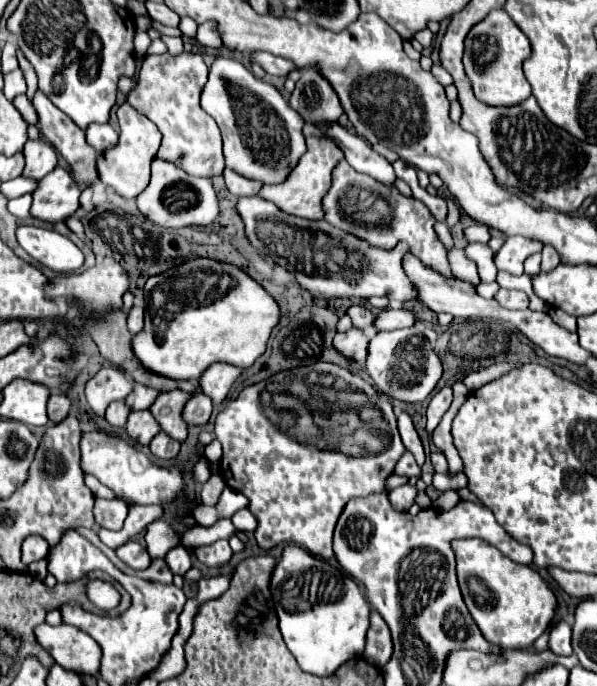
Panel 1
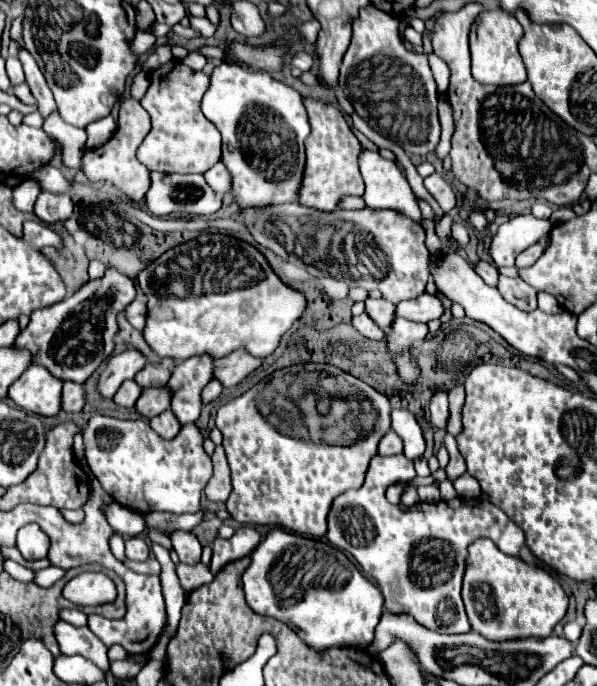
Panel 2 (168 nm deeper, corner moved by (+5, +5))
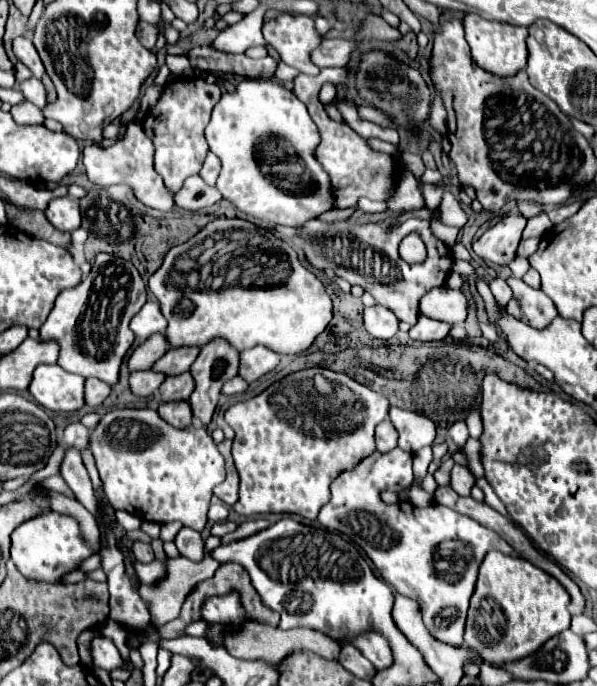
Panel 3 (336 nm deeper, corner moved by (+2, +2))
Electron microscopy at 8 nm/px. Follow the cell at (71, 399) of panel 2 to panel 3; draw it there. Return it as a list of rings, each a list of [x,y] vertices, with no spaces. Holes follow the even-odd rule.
[[[85,379],[85,405],[87,407],[99,407],[107,395],[109,395],[111,387],[99,379]]]

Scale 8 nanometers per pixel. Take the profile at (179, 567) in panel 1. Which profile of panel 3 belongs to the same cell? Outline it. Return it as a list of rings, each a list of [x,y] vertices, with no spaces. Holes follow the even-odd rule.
[[[183,527],[177,537],[175,537],[175,545],[179,549],[179,553],[187,559],[193,559],[193,561],[201,561],[205,557],[205,549],[203,549],[203,539],[197,531],[189,529],[189,527]]]

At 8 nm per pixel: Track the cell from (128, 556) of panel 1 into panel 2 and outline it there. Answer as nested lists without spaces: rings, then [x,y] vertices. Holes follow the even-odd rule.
[[[134,536],[134,538],[126,538],[126,556],[130,558],[130,560],[148,560],[148,556],[150,556],[150,546],[142,540],[142,538],[138,538],[138,536]]]

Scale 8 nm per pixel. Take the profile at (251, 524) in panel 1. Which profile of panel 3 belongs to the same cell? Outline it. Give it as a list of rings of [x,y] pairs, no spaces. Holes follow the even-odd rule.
[[[222,503],[211,504],[207,514],[208,519],[212,520],[213,522],[225,520],[227,519],[228,515],[229,515],[229,510]]]

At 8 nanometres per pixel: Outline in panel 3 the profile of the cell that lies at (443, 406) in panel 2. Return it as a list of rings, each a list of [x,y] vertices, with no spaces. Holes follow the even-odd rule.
[[[455,421],[451,427],[449,427],[449,437],[457,443],[457,447],[461,449],[465,445],[465,441],[469,439],[467,435],[467,425],[463,421]]]

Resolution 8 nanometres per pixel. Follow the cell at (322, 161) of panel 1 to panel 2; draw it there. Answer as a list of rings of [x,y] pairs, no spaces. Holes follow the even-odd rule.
[[[310,96],[304,98],[304,106],[310,116],[312,134],[306,140],[306,172],[302,180],[300,204],[322,212],[332,212],[338,210],[338,202],[344,196],[364,194],[364,182],[358,170],[358,156],[362,154],[362,146],[348,128],[344,114],[336,106]]]

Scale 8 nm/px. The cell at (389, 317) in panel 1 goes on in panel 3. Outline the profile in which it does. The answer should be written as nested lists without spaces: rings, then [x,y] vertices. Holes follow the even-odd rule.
[[[447,287],[431,289],[419,303],[419,313],[445,323],[463,323],[467,317],[467,297]]]

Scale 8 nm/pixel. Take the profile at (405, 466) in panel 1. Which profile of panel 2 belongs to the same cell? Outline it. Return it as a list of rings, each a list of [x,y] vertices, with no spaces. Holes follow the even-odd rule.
[[[388,430],[380,444],[378,444],[378,454],[382,456],[394,456],[394,454],[402,454],[402,440],[394,430]]]

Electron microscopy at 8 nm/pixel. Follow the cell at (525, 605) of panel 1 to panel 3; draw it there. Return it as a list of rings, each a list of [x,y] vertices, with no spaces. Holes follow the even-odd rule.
[[[489,551],[481,561],[475,593],[471,597],[465,645],[477,649],[485,661],[493,663],[527,657],[547,639],[569,629],[569,599],[569,593],[555,577],[523,557]]]

